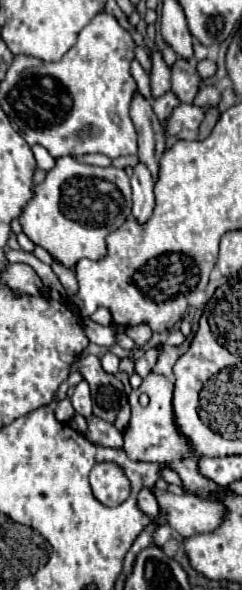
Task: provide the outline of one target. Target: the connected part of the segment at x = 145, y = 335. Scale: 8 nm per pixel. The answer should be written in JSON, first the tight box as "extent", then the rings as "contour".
{"extent":[126,324,152,348],"contour":[[[148,324],[130,326],[130,328],[126,328],[126,334],[128,334],[128,336],[134,340],[134,344],[136,344],[138,348],[146,346],[146,344],[150,342],[150,338],[152,338],[152,330],[148,328]]]}

